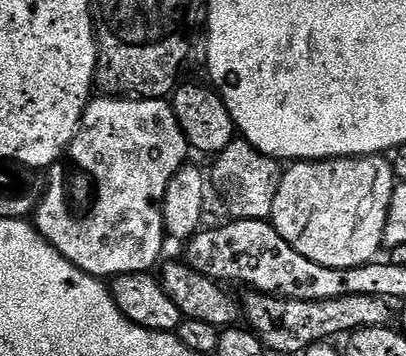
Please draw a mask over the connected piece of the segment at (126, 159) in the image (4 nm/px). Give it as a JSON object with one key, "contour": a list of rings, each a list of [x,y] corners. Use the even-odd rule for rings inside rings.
{"contour":[[[125,97],[97,98],[87,107],[84,115],[85,129],[74,139],[72,154],[74,150],[75,164],[84,173],[94,177],[98,199],[94,202],[94,211],[91,212],[90,218],[82,222],[86,235],[79,242],[71,244],[68,257],[74,265],[79,266],[84,273],[91,274],[93,278],[113,280],[121,274],[144,274],[153,271],[154,265],[159,265],[161,242],[167,241],[168,238],[162,207],[166,188],[183,165],[182,153],[188,150],[188,142],[175,111],[165,101],[127,100]]]}

